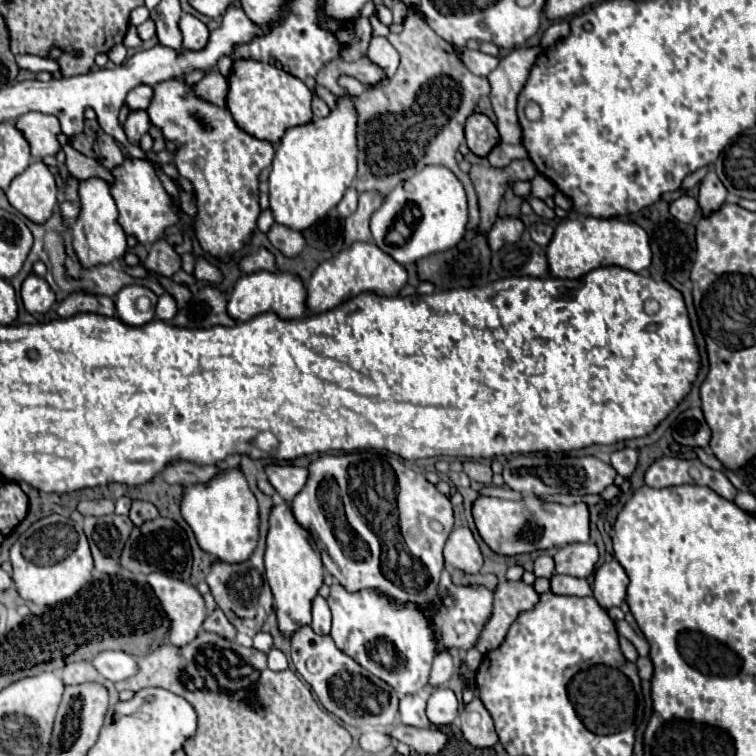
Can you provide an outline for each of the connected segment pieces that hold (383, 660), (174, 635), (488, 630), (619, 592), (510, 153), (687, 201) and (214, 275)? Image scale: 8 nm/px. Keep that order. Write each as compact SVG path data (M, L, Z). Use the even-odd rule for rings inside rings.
M342 585L330 587L328 605L332 611L332 633L336 647L350 655L372 675L386 681L400 695L412 695L426 687L432 659L436 655L434 631L424 613L414 605L398 605L376 591L348 593Z
M150 573L148 585L172 621L166 639L176 647L190 643L206 617L202 595L196 591L196 587L160 573Z
M508 579L500 581L494 591L492 615L486 621L484 629L480 631L474 649L478 649L482 655L496 649L504 641L518 613L532 609L536 603L538 593L534 591L532 585L526 585L524 581L508 581Z
M616 559L604 563L594 573L594 597L604 609L620 607L624 603L626 585L628 577Z
M500 141L500 143L490 151L490 155L488 155L488 161L490 161L492 167L504 167L504 165L508 165L512 159L514 159L514 147L512 147L512 145L504 145L502 141Z
M684 195L670 205L670 213L682 223L692 223L698 217L698 209L698 201L690 195Z
M196 259L194 277L196 277L196 279L200 279L200 281L206 281L206 283L210 281L210 283L214 283L214 285L218 285L218 283L220 283L220 279L222 279L220 271L218 271L214 265L210 265L206 259Z

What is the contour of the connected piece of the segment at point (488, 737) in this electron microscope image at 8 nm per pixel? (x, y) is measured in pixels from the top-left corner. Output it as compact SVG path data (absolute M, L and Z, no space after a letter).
M474 699L470 705L464 705L460 721L462 721L462 735L470 745L484 749L494 747L498 743L492 717L484 709L480 699Z

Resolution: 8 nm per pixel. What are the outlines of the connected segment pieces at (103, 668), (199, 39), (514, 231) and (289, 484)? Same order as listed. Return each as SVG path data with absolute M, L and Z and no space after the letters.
M104 651L98 653L92 661L94 669L108 681L116 683L136 673L136 659L124 651Z
M184 13L180 19L180 31L184 37L186 49L204 49L204 45L208 43L208 37L210 37L208 27L200 19L196 19L194 15L188 15L188 13Z
M510 217L508 219L498 219L494 223L494 227L490 229L490 233L488 233L488 245L490 245L492 251L498 251L506 243L518 241L520 235L522 235L522 231L524 231L522 221L510 219Z
M268 465L266 475L284 501L292 501L308 481L308 469L294 465Z

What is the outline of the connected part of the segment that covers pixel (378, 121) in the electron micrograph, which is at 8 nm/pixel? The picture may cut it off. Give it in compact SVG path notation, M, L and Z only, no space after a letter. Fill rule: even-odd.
M414 7L408 9L404 31L400 35L388 35L388 41L394 45L394 49L400 53L400 67L396 75L390 79L390 83L382 89L374 89L368 93L362 93L360 99L356 99L354 107L358 113L358 175L356 175L356 191L380 191L384 197L404 179L412 177L416 171L420 171L424 165L444 165L450 171L454 171L460 181L466 187L468 193L468 207L470 207L470 221L468 229L474 229L480 223L478 213L478 201L474 185L468 177L468 173L462 173L454 155L464 141L464 123L474 113L474 107L482 95L490 93L490 83L486 77L478 77L468 71L468 67L462 63L460 55L442 39L432 33L428 23L424 21L422 13Z

